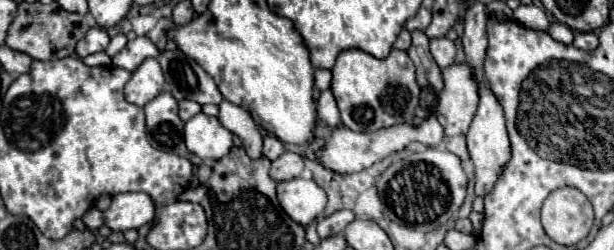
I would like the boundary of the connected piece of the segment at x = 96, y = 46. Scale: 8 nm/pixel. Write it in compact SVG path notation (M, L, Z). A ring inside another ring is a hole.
M91 27L89 33L85 33L85 37L77 43L77 49L75 53L83 59L91 53L99 53L99 51L105 51L105 47L109 45L109 35L105 29L101 27Z

